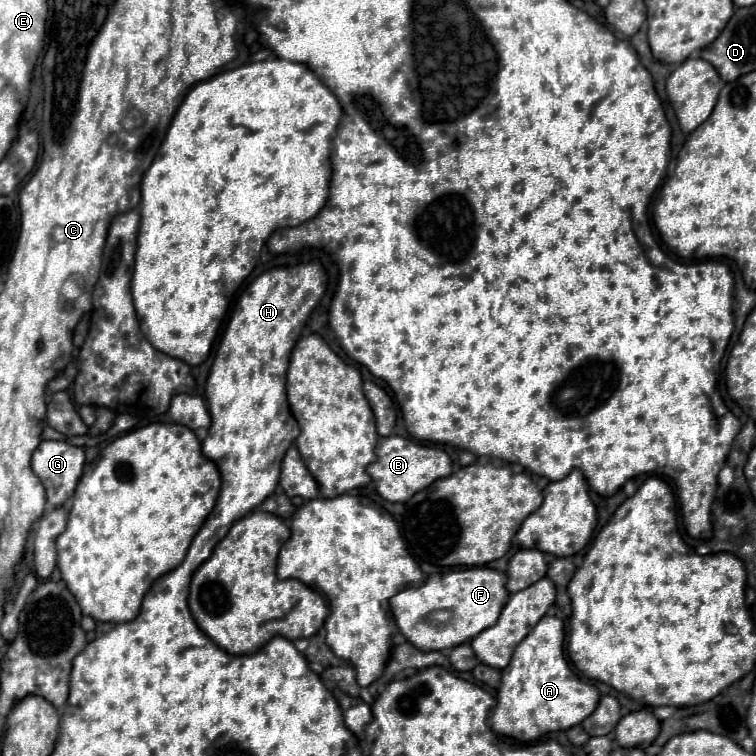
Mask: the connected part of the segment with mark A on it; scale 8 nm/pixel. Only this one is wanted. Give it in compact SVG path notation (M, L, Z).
M545 615L531 633L513 651L511 663L503 669L503 679L497 695L497 709L491 719L491 729L519 741L535 741L553 731L565 731L579 725L591 715L599 703L599 691L581 683L569 669L563 657L565 631L559 617Z

